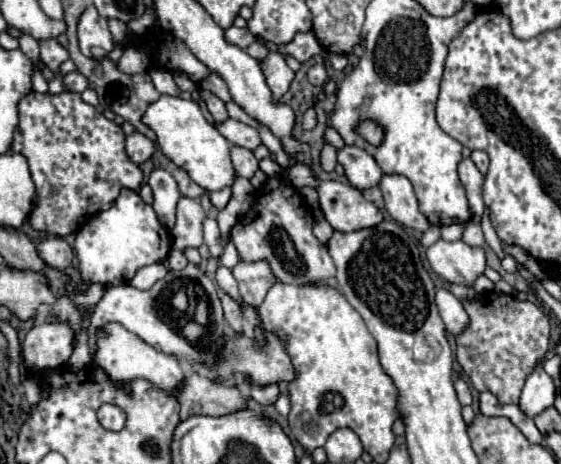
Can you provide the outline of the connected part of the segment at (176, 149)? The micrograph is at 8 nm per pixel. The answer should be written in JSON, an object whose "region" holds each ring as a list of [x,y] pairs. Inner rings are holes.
{"region":[[[159,96],[159,100],[151,102],[147,106],[147,112],[143,114],[143,122],[157,134],[157,146],[161,152],[179,168],[183,168],[193,182],[197,182],[207,192],[221,190],[223,186],[231,186],[235,180],[235,170],[231,164],[231,144],[219,134],[215,126],[211,126],[197,102],[183,100],[175,96]]]}

